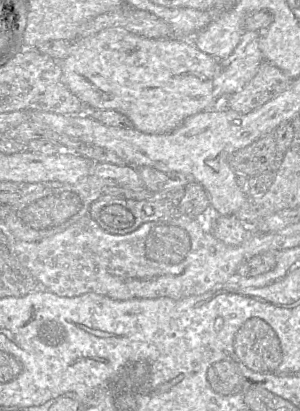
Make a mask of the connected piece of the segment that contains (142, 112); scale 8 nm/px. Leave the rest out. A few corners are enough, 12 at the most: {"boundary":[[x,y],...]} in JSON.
{"boundary":[[121,27],[60,62],[88,108],[146,134],[216,97],[218,59]]}

